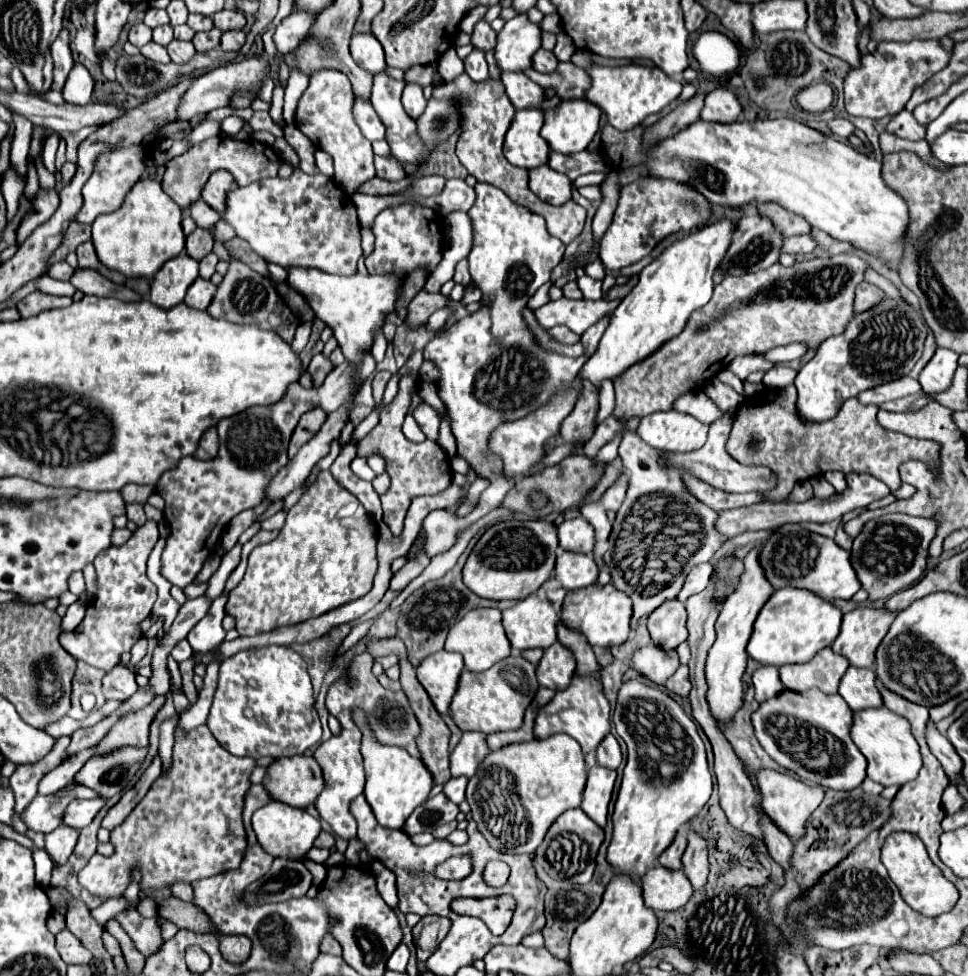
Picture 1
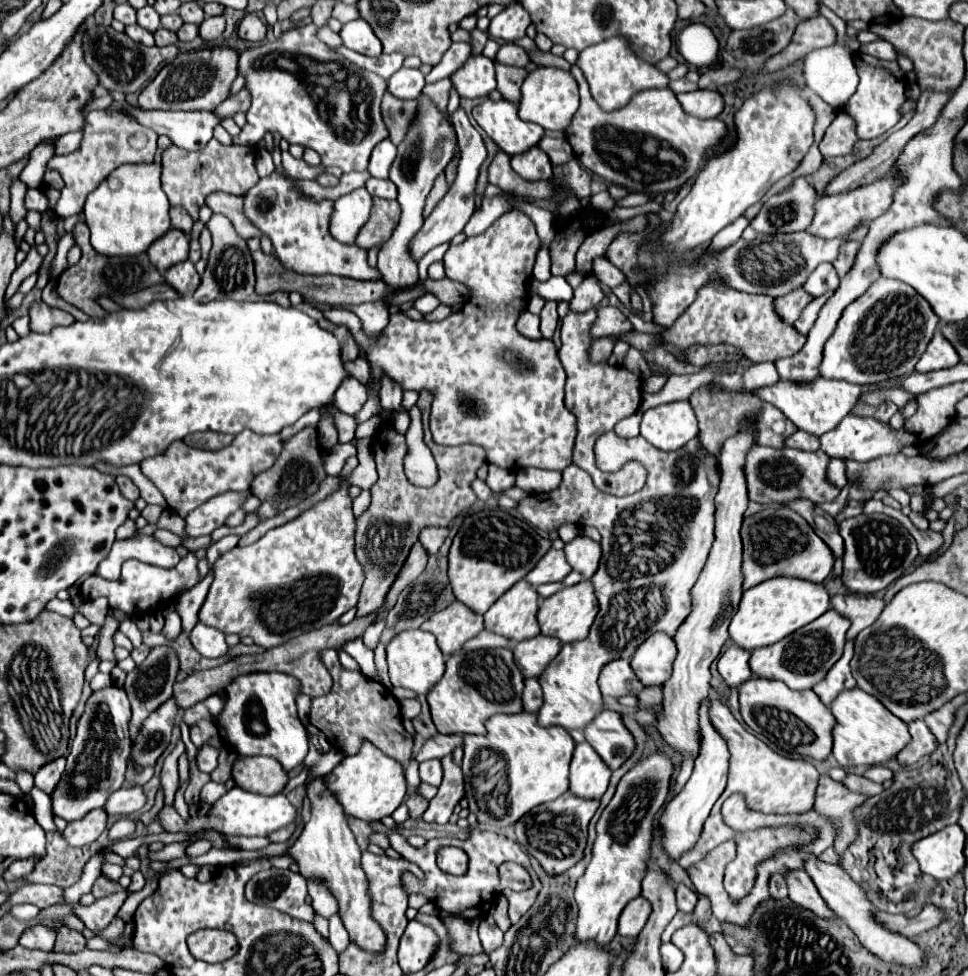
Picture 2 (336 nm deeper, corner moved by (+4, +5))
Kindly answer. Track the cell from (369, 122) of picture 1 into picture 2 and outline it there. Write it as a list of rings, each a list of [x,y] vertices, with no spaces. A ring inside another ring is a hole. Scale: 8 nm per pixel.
[[[382,140],[372,150],[372,158],[370,158],[370,166],[368,166],[370,176],[372,178],[388,178],[394,158],[396,158],[396,146],[390,140]]]

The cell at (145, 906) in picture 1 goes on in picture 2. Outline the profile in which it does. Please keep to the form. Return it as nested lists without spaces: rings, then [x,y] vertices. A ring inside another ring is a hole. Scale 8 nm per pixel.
[[[232,788],[228,790],[220,800],[212,804],[212,810],[206,816],[192,818],[184,822],[174,806],[164,806],[160,812],[162,826],[166,832],[198,832],[198,830],[218,830],[222,834],[232,834],[232,836],[268,836],[270,832],[292,824],[296,820],[296,808],[288,802],[284,794],[274,794],[274,796],[260,796],[260,794],[250,794],[242,788]]]

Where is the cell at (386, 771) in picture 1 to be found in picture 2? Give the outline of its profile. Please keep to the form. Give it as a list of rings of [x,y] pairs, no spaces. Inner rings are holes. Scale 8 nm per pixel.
[[[362,744],[356,756],[346,756],[330,774],[326,774],[324,784],[342,804],[348,816],[374,822],[390,816],[406,798],[406,780],[400,762],[380,752],[374,744]]]

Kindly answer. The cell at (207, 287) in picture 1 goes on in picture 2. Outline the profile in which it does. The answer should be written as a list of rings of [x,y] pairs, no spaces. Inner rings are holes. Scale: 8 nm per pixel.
[[[190,260],[178,262],[172,268],[168,268],[164,278],[180,296],[192,296],[200,284],[200,276],[194,270],[194,264]]]

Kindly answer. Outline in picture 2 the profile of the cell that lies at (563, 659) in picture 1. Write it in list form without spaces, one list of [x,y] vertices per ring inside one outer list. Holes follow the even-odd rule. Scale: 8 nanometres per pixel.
[[[538,634],[514,646],[514,662],[526,678],[538,678],[558,652],[560,642],[554,636]]]

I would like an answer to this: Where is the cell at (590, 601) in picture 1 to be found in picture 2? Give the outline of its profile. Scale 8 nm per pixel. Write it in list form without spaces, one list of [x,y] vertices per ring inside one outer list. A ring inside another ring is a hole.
[[[582,580],[540,602],[540,610],[538,610],[540,632],[548,634],[548,636],[556,636],[562,644],[574,642],[574,640],[584,640],[584,636],[588,634],[588,628],[592,626],[596,612],[598,612],[598,608],[596,608],[596,596],[592,592],[592,582]]]

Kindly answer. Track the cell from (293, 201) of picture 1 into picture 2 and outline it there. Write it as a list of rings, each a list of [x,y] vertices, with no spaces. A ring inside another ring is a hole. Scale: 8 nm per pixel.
[[[276,172],[262,178],[244,196],[244,212],[248,220],[262,230],[272,240],[274,252],[286,268],[300,274],[336,274],[354,280],[380,280],[382,274],[368,266],[366,250],[354,244],[340,244],[328,232],[328,216],[332,214],[332,202],[322,200],[322,204],[312,204],[310,200],[300,200]]]

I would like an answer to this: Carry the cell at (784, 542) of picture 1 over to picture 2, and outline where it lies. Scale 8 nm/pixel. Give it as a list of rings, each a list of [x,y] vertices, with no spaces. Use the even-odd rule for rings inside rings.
[[[768,506],[758,514],[744,518],[740,536],[744,546],[744,554],[742,554],[744,590],[776,576],[792,576],[810,582],[824,582],[832,574],[834,558],[830,554],[830,548],[822,544],[822,540],[806,524],[806,520],[790,508]]]

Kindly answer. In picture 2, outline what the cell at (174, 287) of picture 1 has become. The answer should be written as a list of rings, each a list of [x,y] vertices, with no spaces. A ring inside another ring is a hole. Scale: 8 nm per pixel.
[[[170,228],[170,232],[166,232],[164,236],[160,236],[156,240],[156,244],[152,244],[152,248],[148,248],[148,256],[152,260],[152,264],[156,264],[156,268],[160,268],[160,272],[168,270],[172,264],[186,260],[188,258],[188,236],[182,230]]]

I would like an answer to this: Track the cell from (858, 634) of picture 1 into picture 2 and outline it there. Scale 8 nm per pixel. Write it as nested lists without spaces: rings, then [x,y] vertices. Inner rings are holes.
[[[836,594],[830,598],[830,604],[836,612],[846,616],[852,626],[846,634],[848,640],[854,640],[860,630],[868,628],[882,612],[884,600],[878,596],[860,596],[860,594]]]

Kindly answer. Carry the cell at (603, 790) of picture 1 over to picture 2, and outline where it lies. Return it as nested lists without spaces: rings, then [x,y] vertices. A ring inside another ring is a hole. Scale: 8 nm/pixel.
[[[588,742],[576,744],[570,762],[570,792],[580,798],[600,800],[608,788],[610,768],[596,756]]]

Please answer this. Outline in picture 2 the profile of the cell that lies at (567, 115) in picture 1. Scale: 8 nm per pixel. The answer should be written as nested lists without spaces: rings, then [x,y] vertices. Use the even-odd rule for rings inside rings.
[[[536,68],[532,70],[522,84],[520,100],[520,118],[540,124],[546,130],[564,130],[578,108],[578,84],[570,72],[560,68]]]

